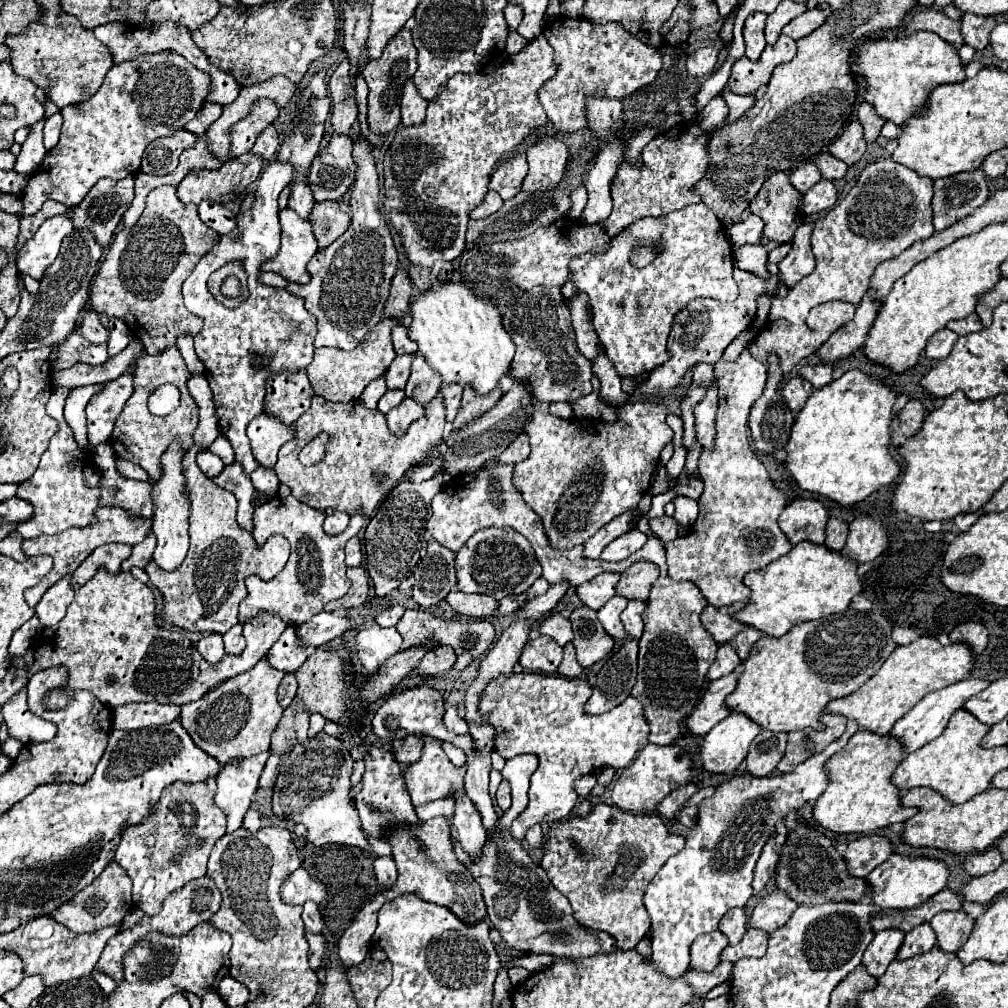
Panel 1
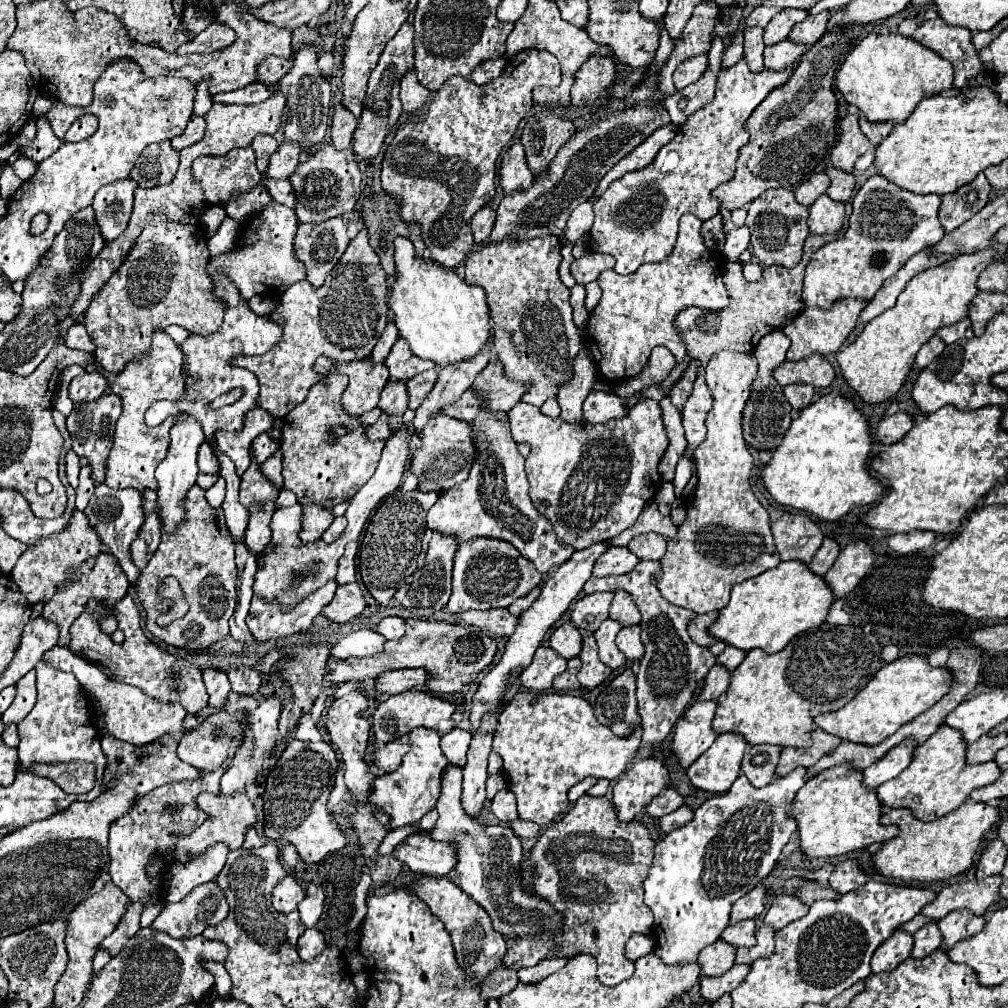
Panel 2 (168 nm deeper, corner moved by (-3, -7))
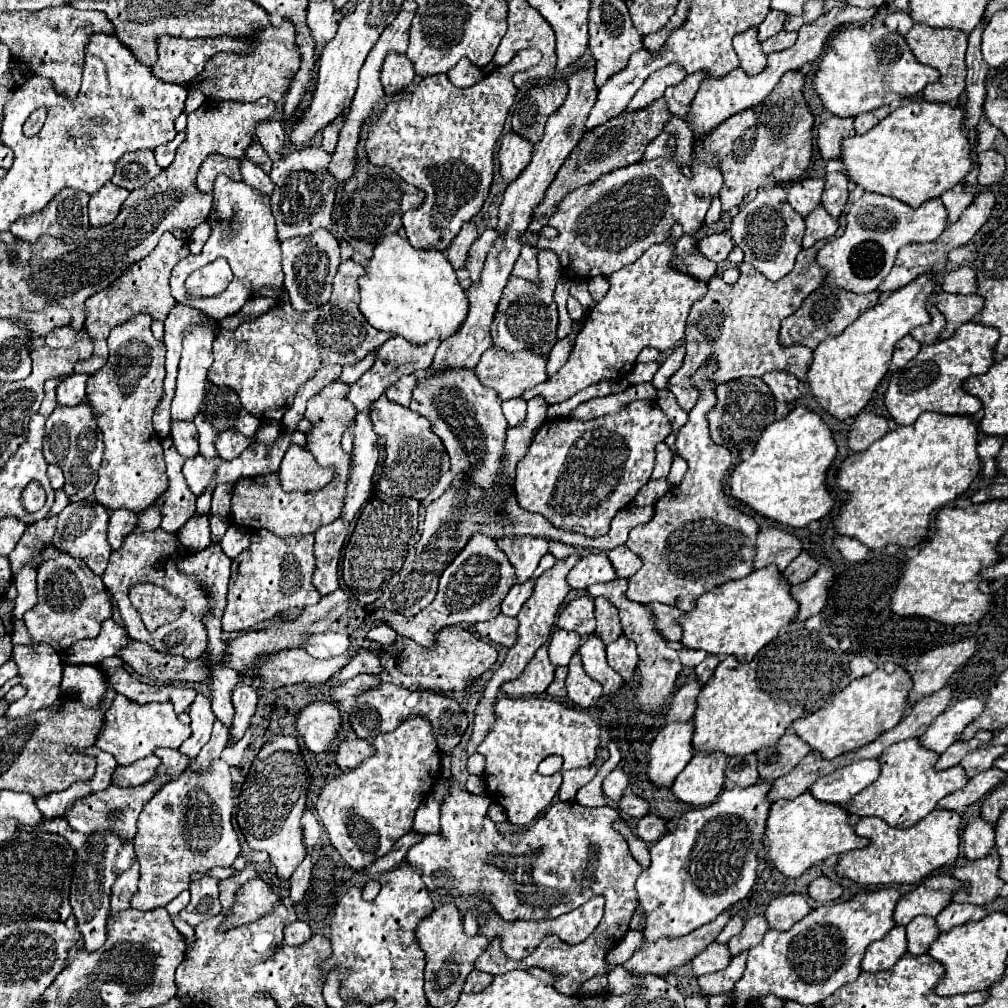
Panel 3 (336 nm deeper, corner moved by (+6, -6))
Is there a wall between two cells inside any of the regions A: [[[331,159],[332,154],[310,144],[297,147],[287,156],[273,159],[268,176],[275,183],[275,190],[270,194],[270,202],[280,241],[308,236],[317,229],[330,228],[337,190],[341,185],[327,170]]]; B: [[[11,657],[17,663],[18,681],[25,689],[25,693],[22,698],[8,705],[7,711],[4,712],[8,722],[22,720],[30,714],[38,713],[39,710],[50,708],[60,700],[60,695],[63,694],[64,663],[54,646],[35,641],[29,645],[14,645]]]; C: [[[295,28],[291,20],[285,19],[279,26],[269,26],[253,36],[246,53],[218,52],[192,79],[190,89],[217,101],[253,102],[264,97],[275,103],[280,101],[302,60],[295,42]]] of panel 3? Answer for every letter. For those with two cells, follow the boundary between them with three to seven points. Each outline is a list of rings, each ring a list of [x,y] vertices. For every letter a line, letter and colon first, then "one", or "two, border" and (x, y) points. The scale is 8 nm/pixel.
A: one
B: one
C: one

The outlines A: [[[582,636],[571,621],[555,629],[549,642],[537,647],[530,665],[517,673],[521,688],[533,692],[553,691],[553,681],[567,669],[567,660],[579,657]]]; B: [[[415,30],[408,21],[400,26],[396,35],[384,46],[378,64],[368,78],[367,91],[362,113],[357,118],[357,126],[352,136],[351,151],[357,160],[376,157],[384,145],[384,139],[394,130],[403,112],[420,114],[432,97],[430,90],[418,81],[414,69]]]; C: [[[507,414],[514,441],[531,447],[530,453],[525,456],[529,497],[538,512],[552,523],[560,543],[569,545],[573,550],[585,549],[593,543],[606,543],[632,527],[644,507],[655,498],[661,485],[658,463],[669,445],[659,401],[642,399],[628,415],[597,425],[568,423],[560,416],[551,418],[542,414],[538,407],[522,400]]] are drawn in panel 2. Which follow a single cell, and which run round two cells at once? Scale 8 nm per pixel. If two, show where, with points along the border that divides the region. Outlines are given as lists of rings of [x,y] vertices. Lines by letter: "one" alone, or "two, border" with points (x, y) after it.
A: two, border (548, 643), (558, 654), (567, 659)
B: two, border (412, 70), (409, 69), (399, 81), (398, 98), (403, 111)
C: one

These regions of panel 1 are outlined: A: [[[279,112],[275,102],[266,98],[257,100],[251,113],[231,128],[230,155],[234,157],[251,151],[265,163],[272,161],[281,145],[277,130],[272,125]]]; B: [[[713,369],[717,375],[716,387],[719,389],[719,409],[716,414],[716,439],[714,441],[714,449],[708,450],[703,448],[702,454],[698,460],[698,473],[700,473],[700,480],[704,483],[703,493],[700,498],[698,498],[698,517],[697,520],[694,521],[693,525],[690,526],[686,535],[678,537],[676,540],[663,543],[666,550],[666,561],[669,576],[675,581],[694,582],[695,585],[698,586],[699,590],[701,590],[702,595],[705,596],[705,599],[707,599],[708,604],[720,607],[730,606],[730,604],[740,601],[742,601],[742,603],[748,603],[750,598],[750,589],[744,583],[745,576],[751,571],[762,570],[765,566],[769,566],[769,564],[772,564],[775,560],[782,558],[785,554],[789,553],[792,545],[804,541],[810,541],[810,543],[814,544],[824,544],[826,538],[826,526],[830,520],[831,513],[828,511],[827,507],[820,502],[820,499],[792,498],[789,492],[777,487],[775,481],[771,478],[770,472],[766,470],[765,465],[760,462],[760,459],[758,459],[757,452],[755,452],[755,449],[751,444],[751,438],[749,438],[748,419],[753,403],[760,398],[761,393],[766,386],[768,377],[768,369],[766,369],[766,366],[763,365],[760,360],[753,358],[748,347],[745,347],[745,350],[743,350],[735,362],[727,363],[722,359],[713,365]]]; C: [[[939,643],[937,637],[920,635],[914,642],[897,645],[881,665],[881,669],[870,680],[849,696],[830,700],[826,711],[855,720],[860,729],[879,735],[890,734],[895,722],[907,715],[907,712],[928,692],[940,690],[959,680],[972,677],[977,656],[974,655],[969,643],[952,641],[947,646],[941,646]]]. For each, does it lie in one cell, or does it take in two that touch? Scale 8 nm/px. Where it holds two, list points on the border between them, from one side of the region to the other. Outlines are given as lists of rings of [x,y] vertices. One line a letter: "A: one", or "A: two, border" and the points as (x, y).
A: two, border (271, 125), (269, 124), (258, 135), (250, 150)
B: two, border (791, 497), (777, 517), (777, 523), (792, 544)
C: one

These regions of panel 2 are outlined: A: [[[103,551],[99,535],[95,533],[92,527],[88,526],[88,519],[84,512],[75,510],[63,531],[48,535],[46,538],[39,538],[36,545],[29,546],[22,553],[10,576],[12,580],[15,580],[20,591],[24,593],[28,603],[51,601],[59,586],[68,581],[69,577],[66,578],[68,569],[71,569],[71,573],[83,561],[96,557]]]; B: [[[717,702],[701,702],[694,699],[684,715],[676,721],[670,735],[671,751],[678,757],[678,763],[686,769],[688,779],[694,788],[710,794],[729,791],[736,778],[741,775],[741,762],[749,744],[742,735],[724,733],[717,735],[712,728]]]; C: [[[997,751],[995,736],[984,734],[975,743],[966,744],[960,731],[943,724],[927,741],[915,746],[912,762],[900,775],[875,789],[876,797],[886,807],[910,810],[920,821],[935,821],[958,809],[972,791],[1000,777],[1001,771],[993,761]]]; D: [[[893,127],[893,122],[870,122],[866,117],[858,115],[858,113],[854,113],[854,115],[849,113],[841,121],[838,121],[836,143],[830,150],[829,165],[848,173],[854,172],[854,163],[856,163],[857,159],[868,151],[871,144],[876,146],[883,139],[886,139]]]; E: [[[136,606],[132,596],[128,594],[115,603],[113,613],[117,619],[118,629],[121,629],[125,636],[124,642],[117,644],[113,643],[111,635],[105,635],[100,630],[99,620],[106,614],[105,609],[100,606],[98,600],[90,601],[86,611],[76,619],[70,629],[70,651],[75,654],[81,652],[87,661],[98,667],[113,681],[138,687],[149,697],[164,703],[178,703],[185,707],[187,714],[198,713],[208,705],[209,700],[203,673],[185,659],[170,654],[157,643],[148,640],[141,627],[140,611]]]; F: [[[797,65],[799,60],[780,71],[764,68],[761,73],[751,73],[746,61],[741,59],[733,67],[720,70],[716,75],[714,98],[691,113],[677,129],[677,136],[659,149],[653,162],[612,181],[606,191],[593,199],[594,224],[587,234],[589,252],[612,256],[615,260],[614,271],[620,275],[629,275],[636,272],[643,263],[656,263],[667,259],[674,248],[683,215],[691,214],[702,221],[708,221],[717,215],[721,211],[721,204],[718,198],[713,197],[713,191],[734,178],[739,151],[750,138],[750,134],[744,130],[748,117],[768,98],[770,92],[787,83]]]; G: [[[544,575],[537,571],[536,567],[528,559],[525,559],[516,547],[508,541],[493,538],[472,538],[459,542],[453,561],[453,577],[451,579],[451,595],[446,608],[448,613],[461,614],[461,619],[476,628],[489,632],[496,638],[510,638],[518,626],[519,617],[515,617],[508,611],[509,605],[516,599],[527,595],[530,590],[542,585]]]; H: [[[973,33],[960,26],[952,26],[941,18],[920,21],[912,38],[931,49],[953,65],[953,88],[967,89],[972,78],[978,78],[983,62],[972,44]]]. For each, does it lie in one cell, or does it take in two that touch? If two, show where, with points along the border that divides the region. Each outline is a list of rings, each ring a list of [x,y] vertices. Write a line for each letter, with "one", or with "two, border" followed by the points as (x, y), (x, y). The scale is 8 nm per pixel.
A: one
B: two, border (717, 735), (709, 747), (686, 770)
C: two, border (967, 744), (964, 759), (969, 764), (987, 760), (992, 761)
D: two, border (861, 115), (858, 120), (858, 126), (870, 144)
E: one
F: one
G: two, border (506, 608), (471, 609), (460, 613)
H: one

